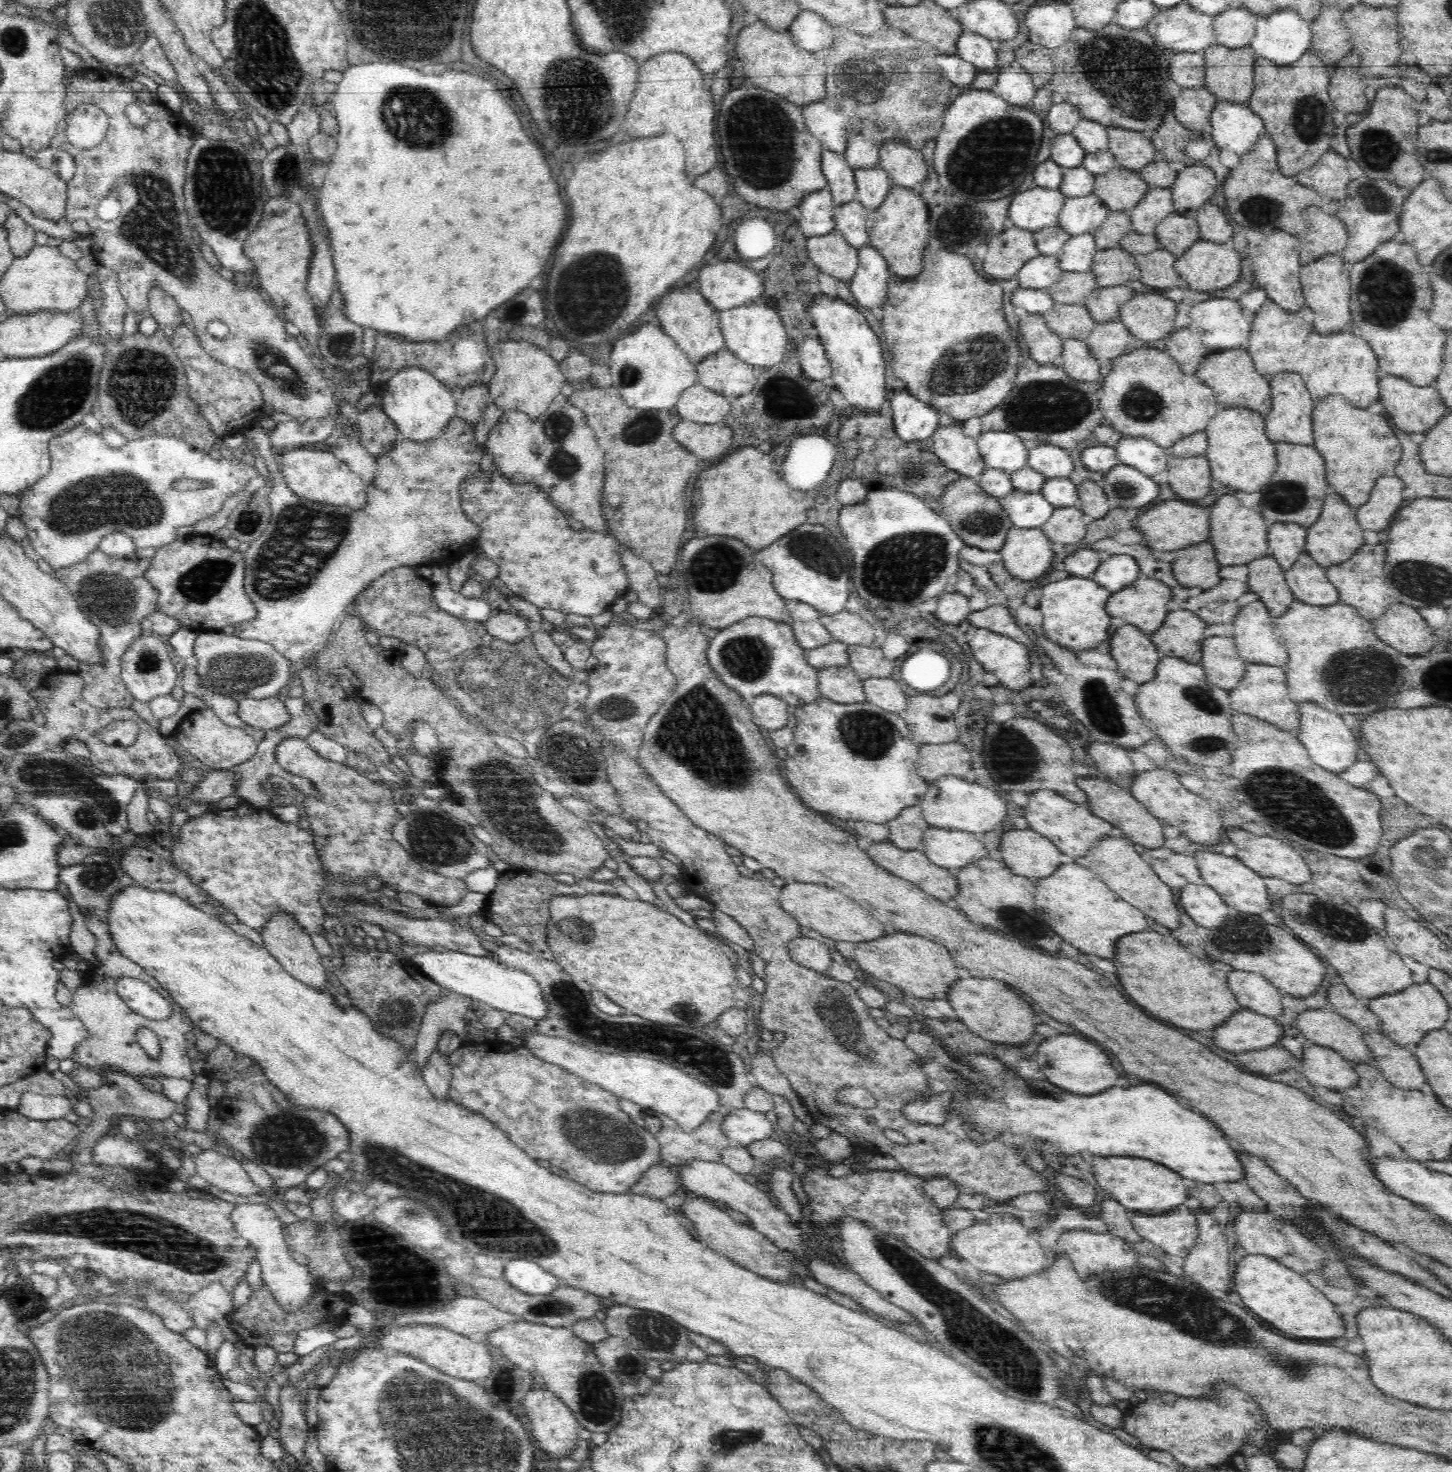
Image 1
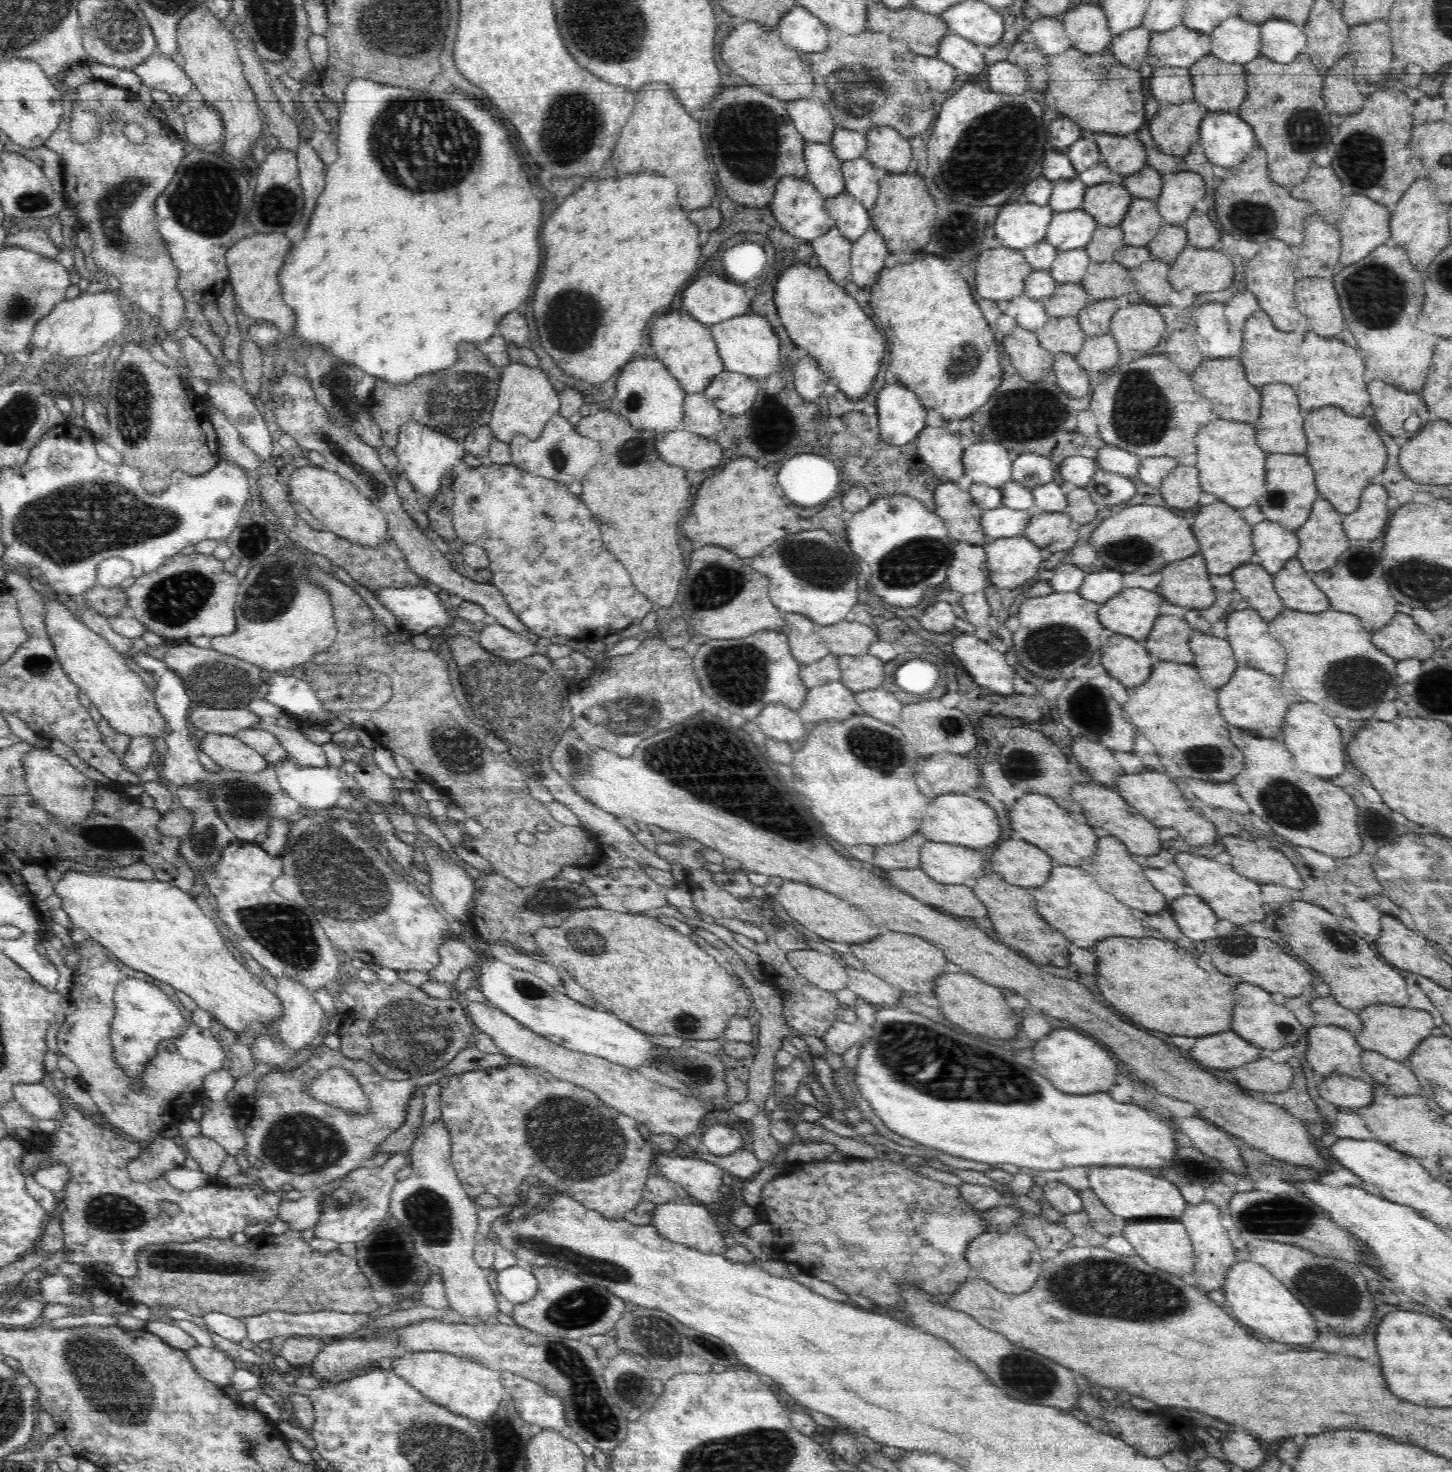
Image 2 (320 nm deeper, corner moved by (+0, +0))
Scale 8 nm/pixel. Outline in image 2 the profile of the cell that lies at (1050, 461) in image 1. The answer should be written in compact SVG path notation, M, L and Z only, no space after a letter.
M1022 454L1013 460L1011 468L1011 480L1025 486L1036 488L1037 486L1052 482L1054 470L1057 467L1044 456L1038 454Z

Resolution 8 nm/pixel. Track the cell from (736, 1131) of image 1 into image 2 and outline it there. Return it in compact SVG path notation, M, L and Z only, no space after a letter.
M722 1124L705 1128L700 1137L707 1152L715 1156L732 1155L736 1150L742 1149L747 1140L743 1130Z

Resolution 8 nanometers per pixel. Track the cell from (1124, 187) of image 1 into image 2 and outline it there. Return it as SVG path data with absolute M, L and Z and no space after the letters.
M1104 182L1087 189L1081 209L1091 214L1097 225L1116 227L1124 220L1134 199L1123 184Z

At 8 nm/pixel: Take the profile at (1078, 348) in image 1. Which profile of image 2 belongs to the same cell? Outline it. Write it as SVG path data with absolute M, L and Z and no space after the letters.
M1058 353L1053 364L1054 382L1070 397L1084 398L1092 391L1088 372L1082 368L1074 355Z

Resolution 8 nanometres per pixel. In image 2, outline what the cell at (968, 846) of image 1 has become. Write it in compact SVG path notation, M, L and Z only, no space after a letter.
M927 840L920 849L919 866L936 882L962 884L982 868L982 856L966 846Z

